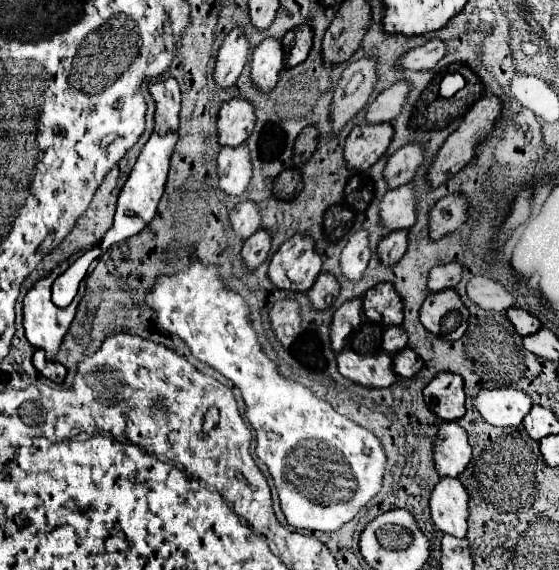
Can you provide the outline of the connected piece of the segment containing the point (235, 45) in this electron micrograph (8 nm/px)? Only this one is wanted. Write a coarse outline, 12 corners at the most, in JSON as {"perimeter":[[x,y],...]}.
{"perimeter":[[233,28],[217,54],[215,82],[235,84],[251,60],[251,44]]}

